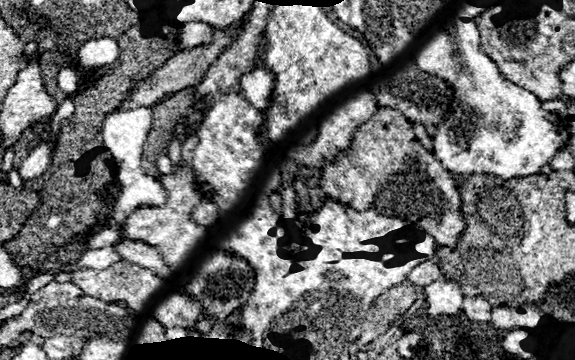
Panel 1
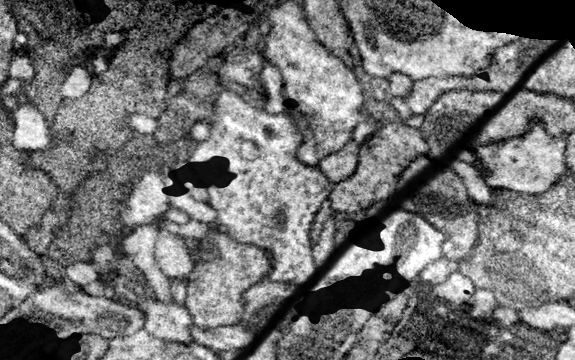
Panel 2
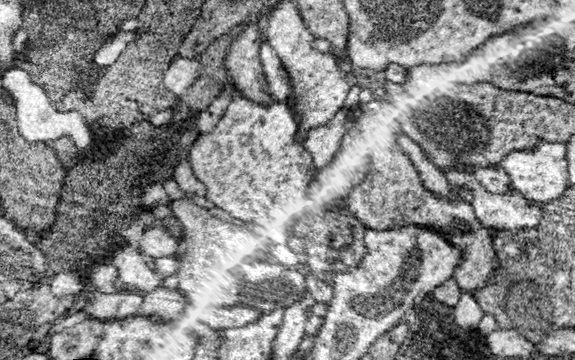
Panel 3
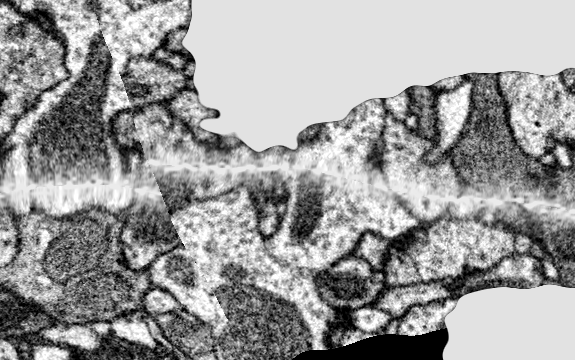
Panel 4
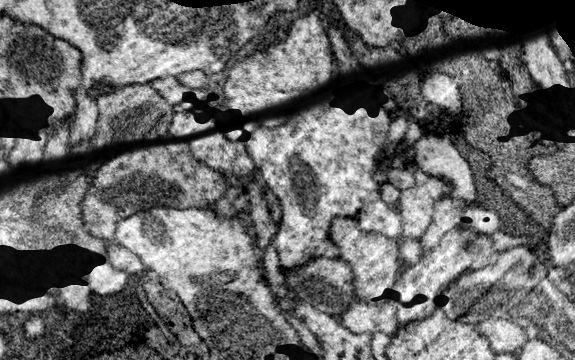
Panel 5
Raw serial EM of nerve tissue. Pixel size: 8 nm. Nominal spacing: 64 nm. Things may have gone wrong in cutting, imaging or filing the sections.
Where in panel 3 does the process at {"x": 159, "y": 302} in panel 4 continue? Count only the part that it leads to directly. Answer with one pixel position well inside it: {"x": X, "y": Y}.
{"x": 449, "y": 293}

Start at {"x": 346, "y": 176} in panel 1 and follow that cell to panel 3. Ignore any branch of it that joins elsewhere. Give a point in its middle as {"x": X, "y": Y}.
{"x": 393, "y": 195}

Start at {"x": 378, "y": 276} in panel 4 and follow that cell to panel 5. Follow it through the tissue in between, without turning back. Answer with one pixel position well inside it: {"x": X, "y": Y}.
{"x": 327, "y": 284}

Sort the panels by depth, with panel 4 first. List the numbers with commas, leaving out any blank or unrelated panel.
4, 1, 5, 2, 3

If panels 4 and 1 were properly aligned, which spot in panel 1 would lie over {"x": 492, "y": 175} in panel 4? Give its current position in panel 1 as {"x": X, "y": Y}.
{"x": 69, "y": 204}

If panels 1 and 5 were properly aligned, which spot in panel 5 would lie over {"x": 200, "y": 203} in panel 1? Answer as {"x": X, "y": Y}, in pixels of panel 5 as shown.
{"x": 395, "y": 163}

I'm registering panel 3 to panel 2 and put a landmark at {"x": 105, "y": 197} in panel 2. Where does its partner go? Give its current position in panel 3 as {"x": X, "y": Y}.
{"x": 102, "y": 186}

